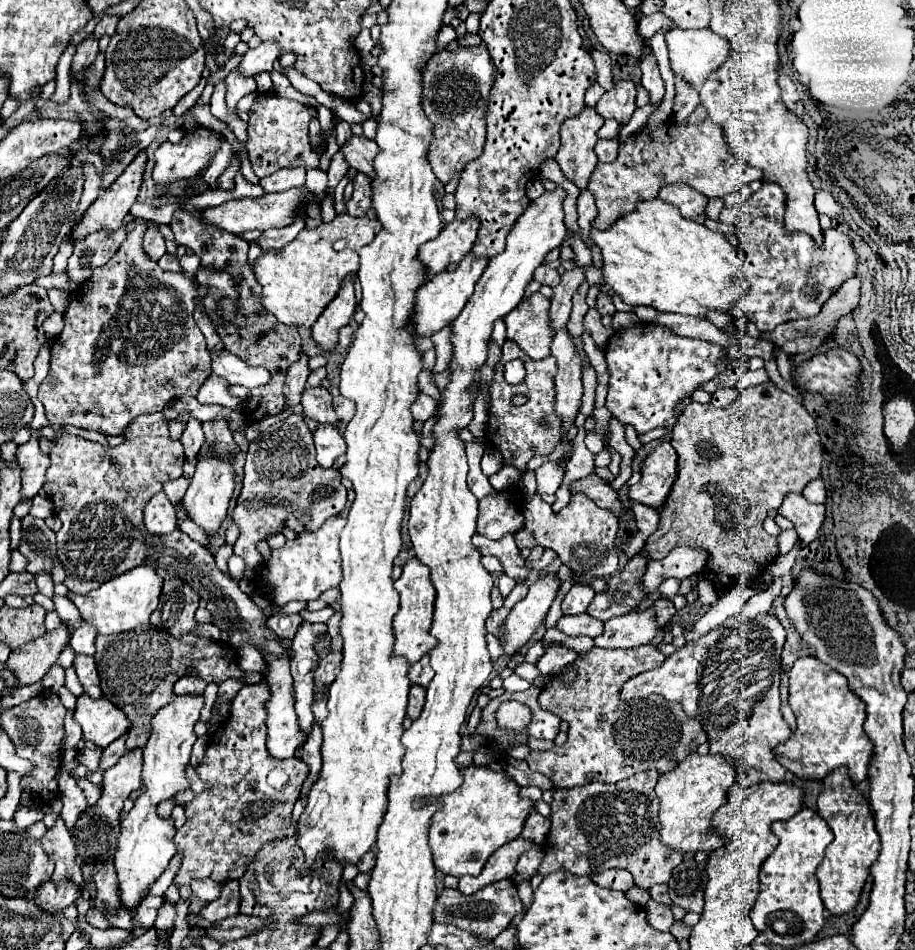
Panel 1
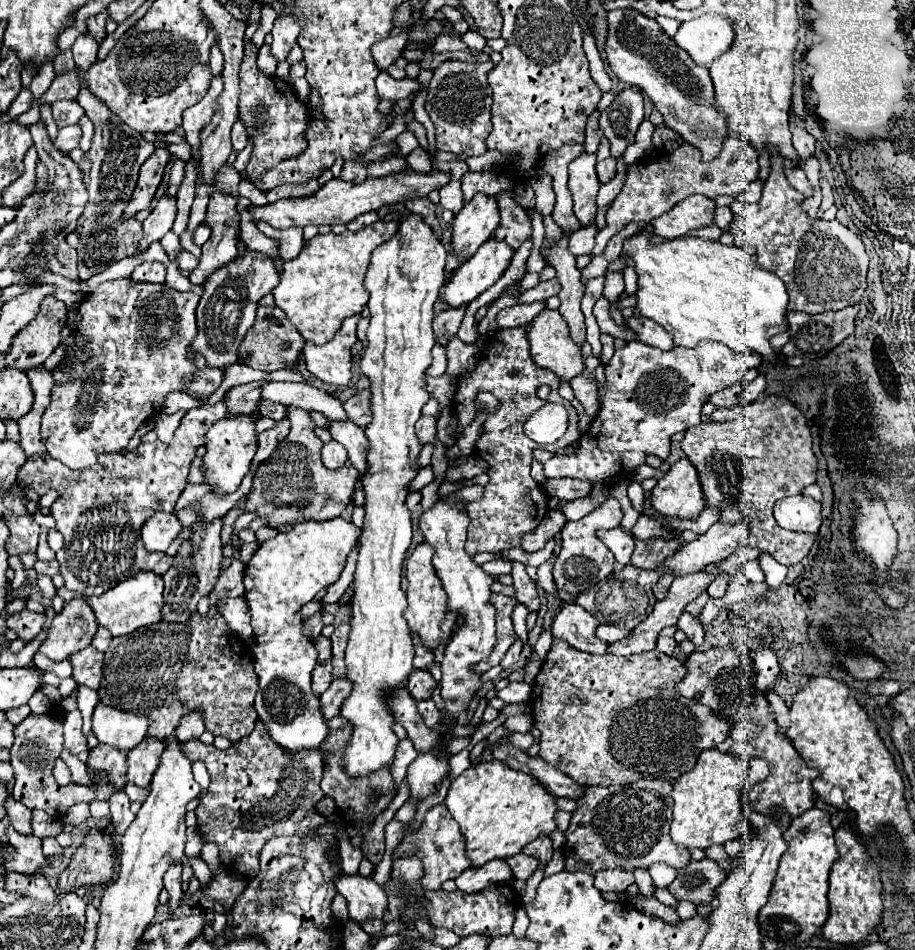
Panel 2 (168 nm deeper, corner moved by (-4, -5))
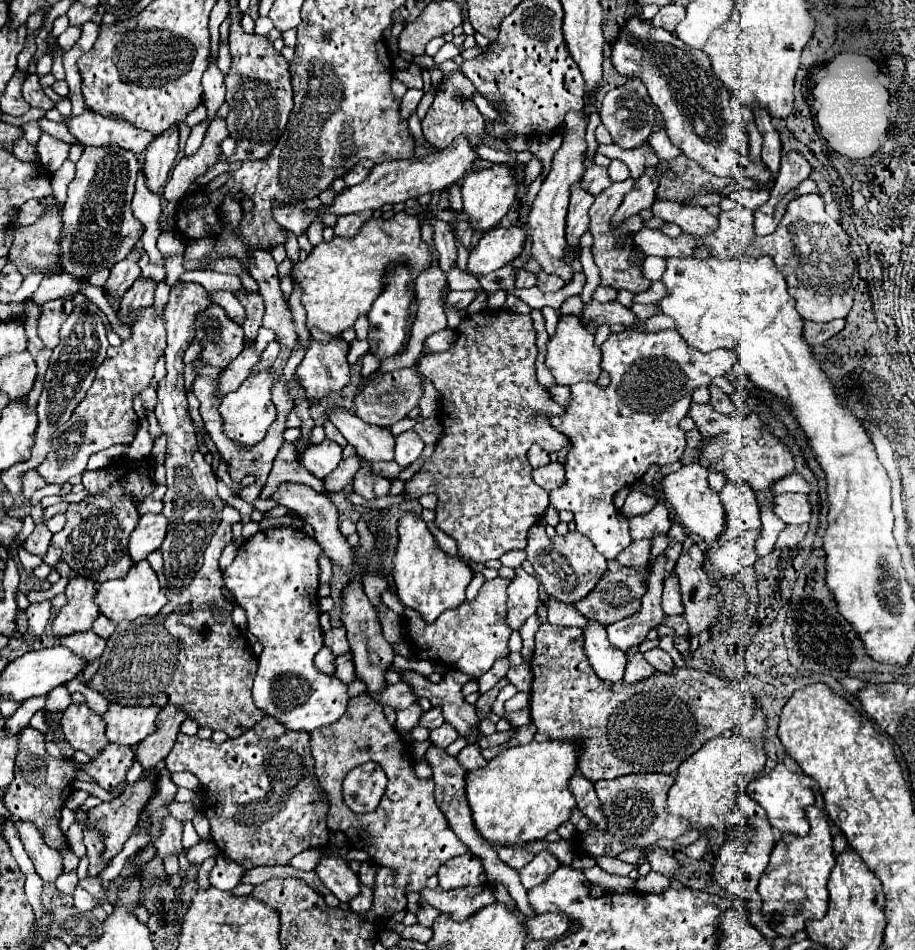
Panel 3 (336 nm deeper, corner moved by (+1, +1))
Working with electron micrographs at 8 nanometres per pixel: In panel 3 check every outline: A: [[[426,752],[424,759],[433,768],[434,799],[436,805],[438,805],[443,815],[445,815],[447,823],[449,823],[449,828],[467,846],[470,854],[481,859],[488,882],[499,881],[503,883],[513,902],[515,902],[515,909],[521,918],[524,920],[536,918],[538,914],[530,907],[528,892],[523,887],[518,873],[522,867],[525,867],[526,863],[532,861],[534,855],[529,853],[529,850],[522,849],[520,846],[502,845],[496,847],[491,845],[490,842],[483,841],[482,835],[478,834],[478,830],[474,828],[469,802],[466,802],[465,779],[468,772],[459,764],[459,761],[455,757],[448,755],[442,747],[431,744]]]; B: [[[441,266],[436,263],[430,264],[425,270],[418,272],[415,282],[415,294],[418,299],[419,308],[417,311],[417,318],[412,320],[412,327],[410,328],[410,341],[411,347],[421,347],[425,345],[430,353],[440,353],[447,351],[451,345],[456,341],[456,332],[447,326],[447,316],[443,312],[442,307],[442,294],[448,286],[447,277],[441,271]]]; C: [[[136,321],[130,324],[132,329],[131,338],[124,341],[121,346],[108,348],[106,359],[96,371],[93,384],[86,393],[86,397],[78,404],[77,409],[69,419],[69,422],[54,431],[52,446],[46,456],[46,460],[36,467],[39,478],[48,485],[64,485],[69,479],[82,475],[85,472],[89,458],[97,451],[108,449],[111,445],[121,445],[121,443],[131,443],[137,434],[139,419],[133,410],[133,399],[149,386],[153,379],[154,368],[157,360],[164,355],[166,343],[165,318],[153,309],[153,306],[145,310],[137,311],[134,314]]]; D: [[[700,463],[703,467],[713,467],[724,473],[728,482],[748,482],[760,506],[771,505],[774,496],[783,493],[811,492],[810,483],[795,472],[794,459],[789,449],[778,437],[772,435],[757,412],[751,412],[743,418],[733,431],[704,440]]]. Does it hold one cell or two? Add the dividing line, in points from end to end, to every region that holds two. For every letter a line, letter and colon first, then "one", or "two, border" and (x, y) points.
A: two, border (497, 847), (495, 849), (498, 856), (517, 871)
B: two, border (447, 327), (445, 326), (433, 332), (424, 341), (425, 344)
C: one
D: two, border (794, 472), (791, 471), (780, 478), (771, 487), (771, 492), (774, 495)

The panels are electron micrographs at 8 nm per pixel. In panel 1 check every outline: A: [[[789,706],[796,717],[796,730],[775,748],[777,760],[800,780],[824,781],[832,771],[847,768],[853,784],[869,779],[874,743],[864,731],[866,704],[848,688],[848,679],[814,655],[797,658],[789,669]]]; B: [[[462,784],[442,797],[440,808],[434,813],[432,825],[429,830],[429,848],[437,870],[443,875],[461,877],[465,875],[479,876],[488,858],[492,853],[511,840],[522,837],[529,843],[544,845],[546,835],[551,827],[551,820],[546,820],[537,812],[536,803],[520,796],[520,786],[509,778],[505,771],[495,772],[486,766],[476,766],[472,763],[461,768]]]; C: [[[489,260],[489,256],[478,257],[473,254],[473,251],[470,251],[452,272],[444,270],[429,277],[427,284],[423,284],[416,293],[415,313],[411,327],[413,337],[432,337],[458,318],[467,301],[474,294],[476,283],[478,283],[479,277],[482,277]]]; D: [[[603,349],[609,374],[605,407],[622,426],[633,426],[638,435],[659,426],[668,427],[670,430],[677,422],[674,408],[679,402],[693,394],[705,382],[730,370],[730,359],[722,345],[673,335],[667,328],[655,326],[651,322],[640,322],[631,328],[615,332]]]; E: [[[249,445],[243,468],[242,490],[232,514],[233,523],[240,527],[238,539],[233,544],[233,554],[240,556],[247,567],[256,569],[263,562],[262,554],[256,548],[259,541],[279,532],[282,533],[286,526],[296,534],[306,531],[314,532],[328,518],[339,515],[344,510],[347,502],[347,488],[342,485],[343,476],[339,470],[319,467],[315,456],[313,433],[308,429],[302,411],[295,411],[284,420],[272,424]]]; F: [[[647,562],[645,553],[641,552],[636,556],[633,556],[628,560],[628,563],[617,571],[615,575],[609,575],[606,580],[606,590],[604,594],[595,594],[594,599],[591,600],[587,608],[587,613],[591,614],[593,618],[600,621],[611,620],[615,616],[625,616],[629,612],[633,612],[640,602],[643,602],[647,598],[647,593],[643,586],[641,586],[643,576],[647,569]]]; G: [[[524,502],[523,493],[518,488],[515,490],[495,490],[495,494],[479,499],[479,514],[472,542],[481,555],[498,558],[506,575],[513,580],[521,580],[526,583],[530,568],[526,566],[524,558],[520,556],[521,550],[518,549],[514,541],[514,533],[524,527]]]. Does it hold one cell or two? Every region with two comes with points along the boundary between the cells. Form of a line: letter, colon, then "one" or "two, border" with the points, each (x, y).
A: one
B: two, border (536, 811), (534, 810), (525, 819), (523, 828), (519, 833), (520, 836)
C: one
D: one
E: one
F: one
G: two, border (513, 533), (503, 535), (499, 539), (490, 539), (478, 533), (475, 534)

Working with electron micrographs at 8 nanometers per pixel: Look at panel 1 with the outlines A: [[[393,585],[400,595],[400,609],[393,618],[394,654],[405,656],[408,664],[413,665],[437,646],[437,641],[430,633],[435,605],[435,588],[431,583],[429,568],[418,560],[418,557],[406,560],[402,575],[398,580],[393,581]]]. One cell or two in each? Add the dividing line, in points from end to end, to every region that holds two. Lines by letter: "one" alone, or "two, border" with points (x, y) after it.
A: one

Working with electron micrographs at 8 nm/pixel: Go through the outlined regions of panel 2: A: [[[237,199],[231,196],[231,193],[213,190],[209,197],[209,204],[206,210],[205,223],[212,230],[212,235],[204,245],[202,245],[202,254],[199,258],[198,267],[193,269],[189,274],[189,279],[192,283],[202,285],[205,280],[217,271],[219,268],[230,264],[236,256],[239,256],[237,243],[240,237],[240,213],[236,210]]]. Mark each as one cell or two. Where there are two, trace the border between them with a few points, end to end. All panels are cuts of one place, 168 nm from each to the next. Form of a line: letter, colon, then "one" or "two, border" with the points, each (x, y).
A: one

